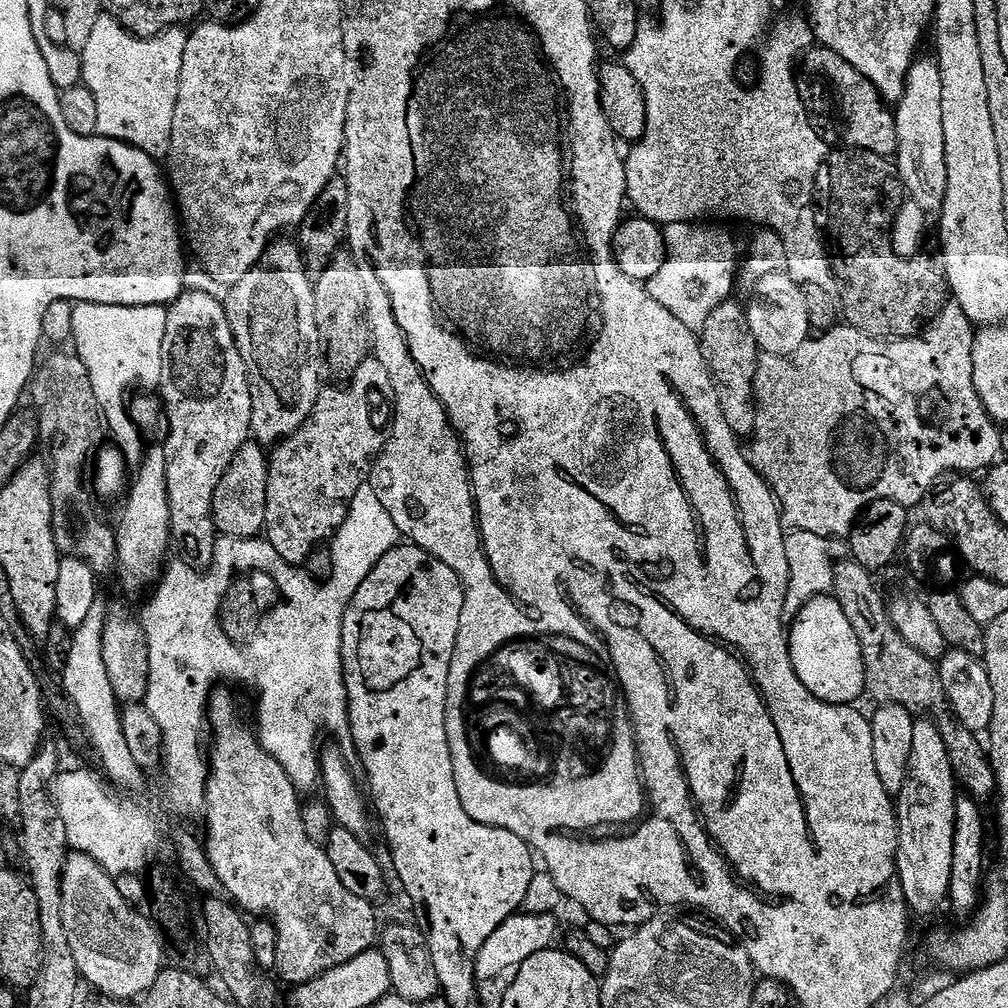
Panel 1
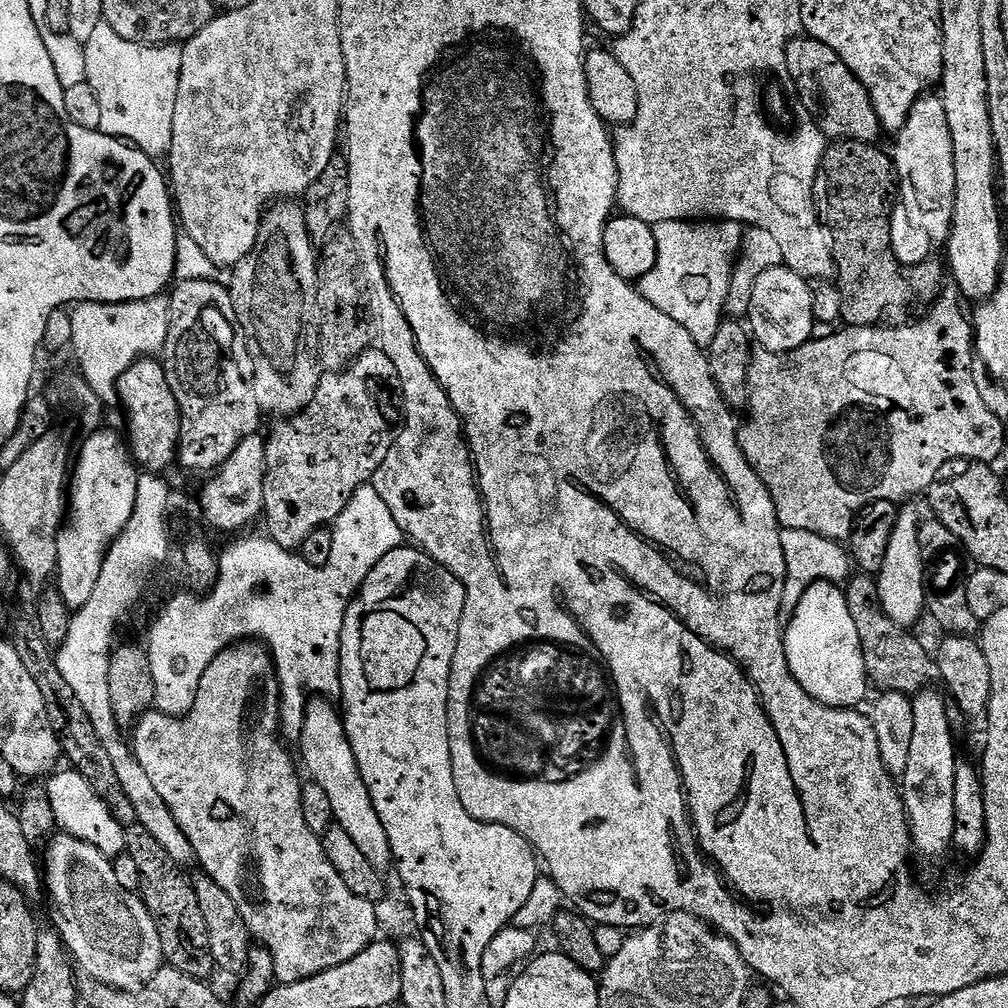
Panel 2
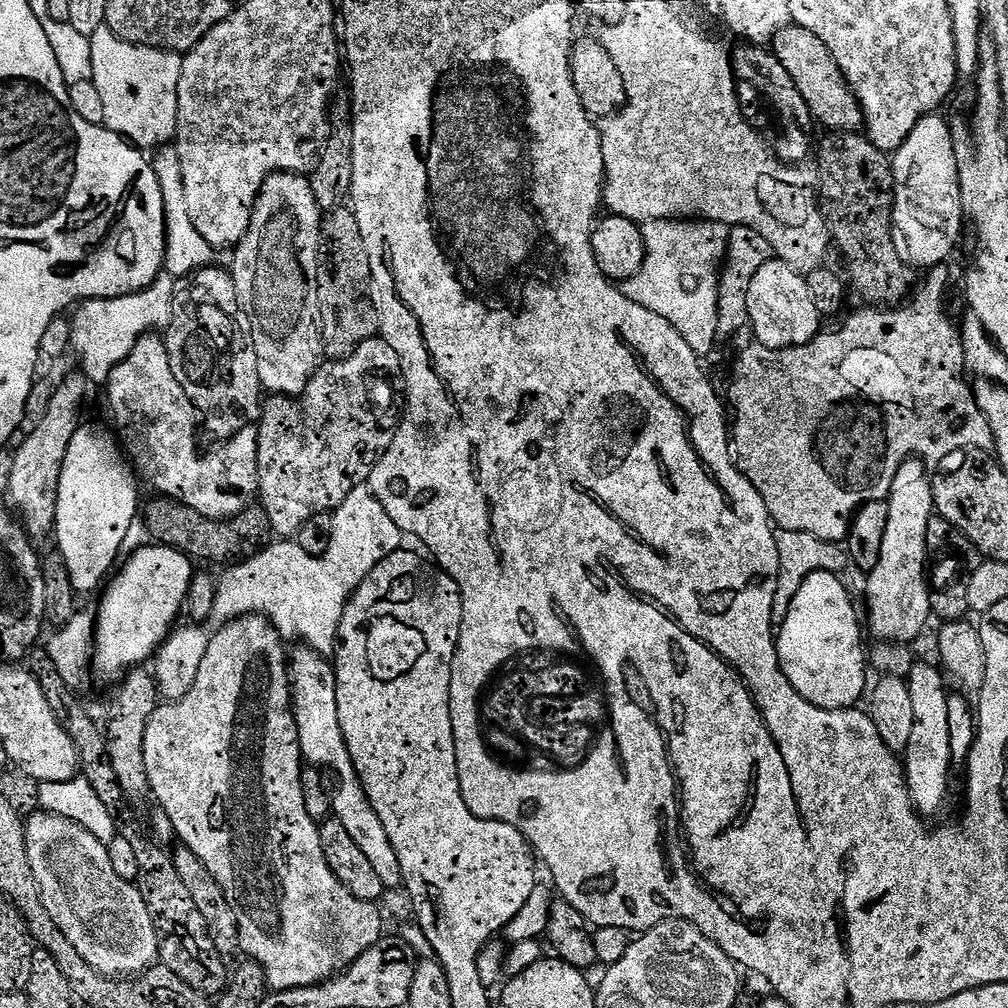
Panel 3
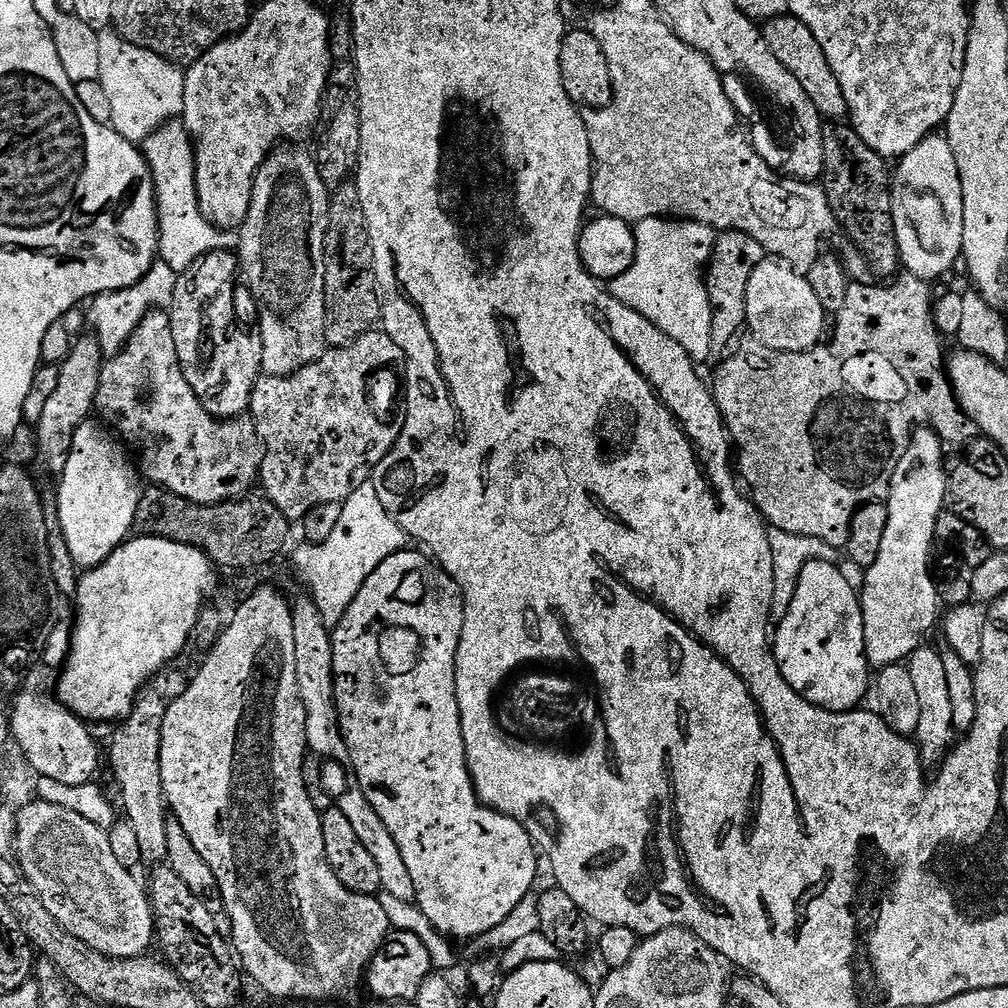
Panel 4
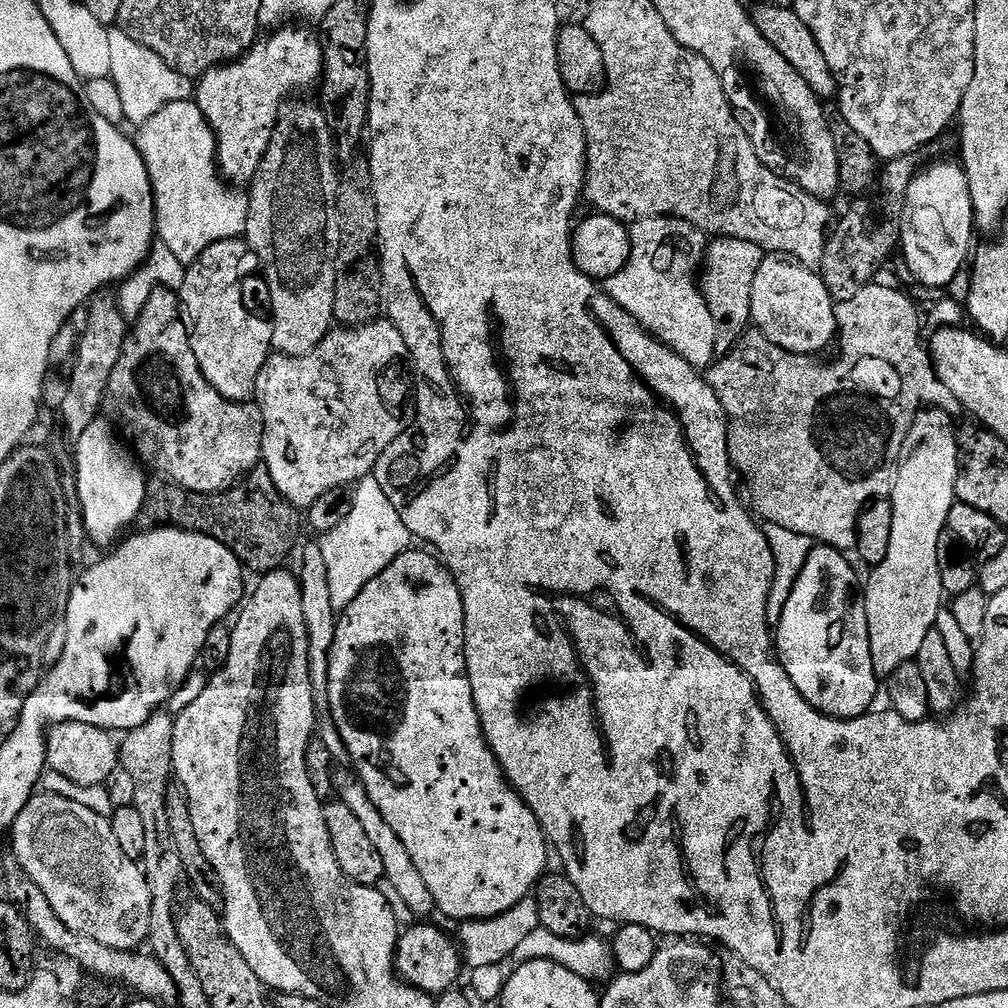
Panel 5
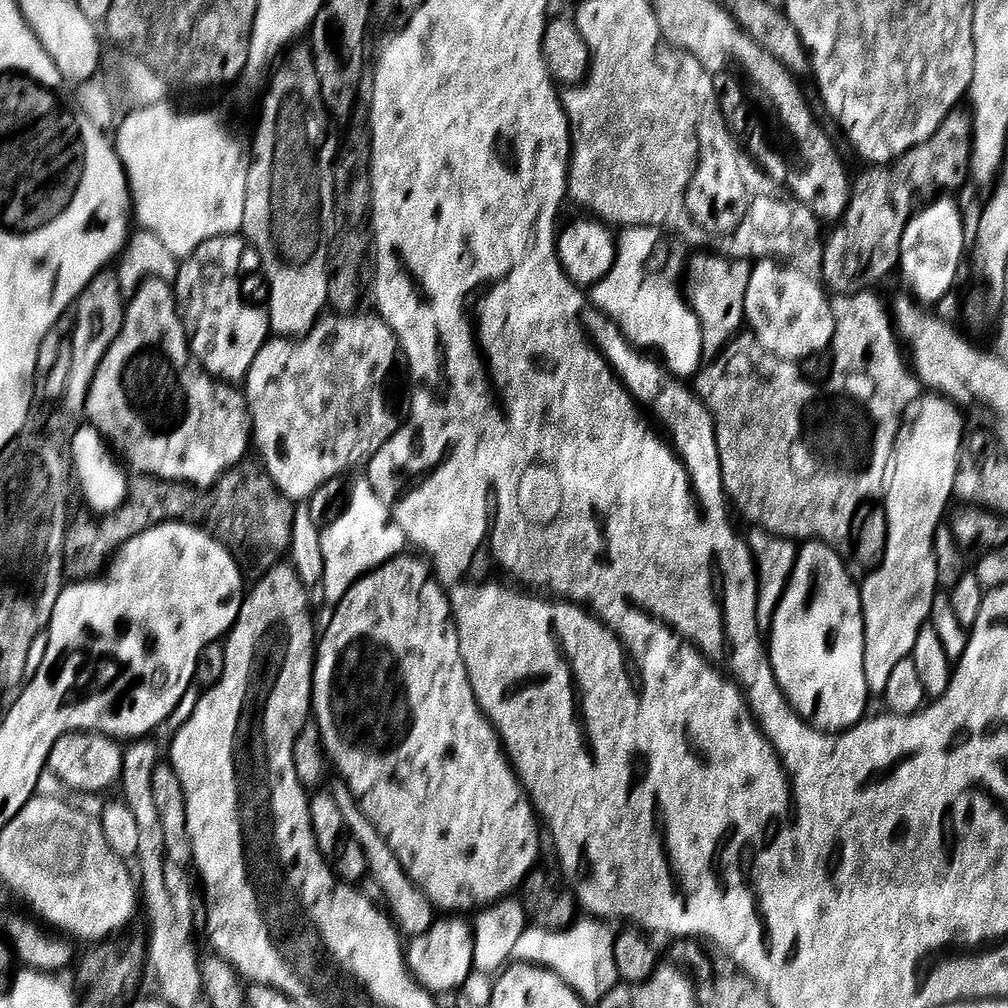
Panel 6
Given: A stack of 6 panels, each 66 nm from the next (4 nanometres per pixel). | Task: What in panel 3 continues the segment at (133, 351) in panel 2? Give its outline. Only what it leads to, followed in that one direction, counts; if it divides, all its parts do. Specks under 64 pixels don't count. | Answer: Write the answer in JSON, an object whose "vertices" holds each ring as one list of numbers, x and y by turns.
{"vertices":[[162,274,141,292,105,300,86,300,71,313,71,351,74,356,76,352,80,359,79,367,93,385,107,385,111,371,131,354,142,337,153,330,167,330,170,327,177,291,177,281,170,275]]}

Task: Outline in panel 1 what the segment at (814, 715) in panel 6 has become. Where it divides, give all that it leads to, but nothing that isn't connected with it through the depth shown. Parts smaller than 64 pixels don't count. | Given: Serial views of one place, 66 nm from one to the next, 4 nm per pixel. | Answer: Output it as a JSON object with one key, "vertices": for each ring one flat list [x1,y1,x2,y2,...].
{"vertices":[[835,596,814,598,806,604,802,614,791,621,788,650,794,670,798,678,802,678,802,686,822,702,852,706,860,695,865,695,864,659,858,634,854,634,854,626,850,626,850,618,842,614,842,606,838,606]]}

